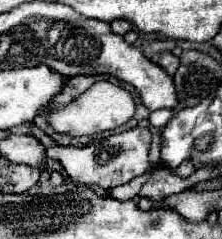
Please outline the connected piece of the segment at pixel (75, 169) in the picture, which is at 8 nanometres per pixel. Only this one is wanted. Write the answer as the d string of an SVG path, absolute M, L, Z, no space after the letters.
M136 126L120 134L112 134L106 140L92 142L86 146L50 146L46 148L46 156L58 160L64 172L72 182L78 184L96 184L104 190L126 184L132 178L148 172L148 150L150 150L150 130Z

